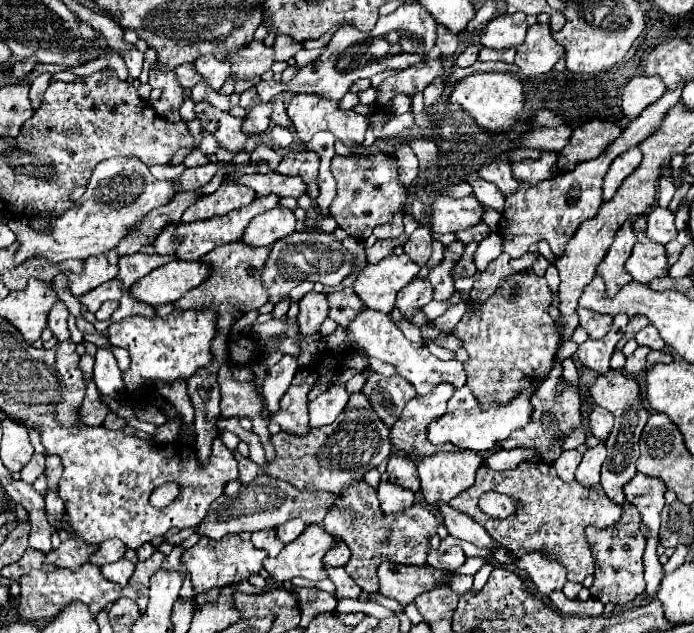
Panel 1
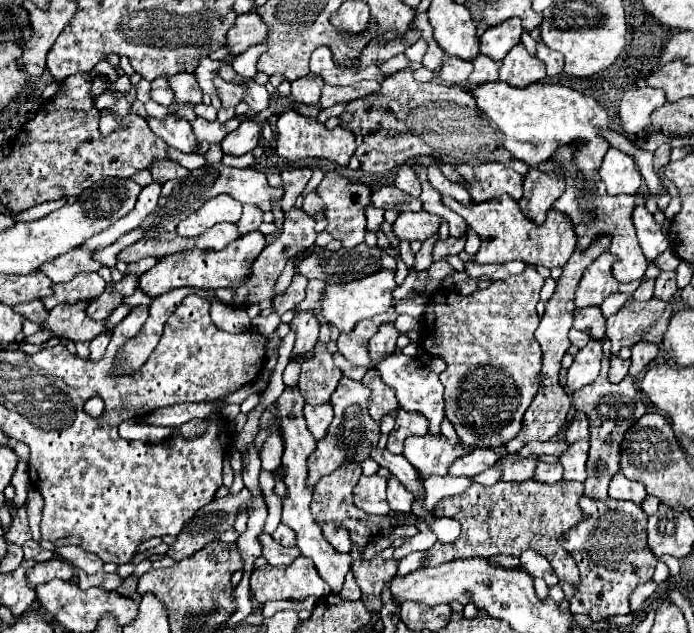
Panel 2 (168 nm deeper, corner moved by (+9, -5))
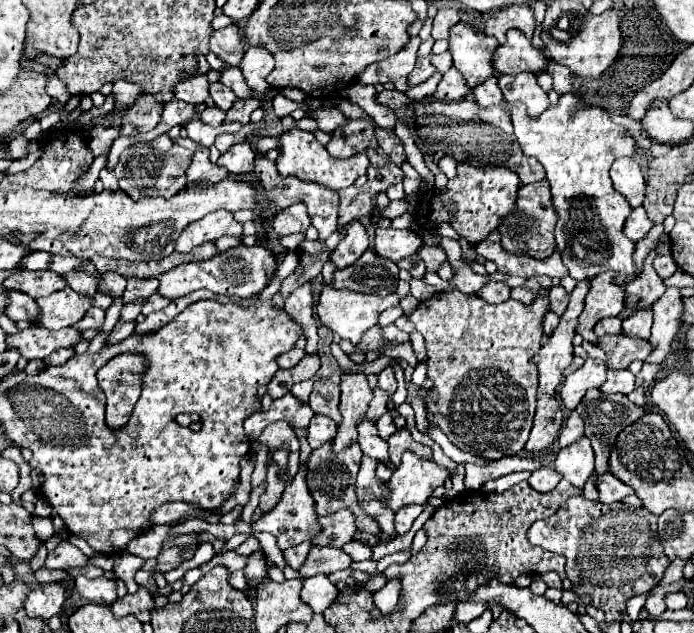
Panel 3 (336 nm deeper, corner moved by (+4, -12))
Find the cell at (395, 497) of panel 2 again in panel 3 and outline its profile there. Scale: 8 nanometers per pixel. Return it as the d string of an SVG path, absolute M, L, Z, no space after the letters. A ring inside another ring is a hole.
M410 504L408 508L400 508L400 512L396 512L396 532L398 534L406 534L412 528L414 520L418 518L418 514L422 510L424 508L418 506L418 504Z

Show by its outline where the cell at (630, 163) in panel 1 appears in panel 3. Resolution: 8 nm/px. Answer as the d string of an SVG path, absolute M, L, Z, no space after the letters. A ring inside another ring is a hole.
M618 158L612 164L610 170L610 178L614 188L624 194L624 198L632 204L632 208L640 206L644 200L644 176L642 176L642 168L636 164L636 160L632 158Z

